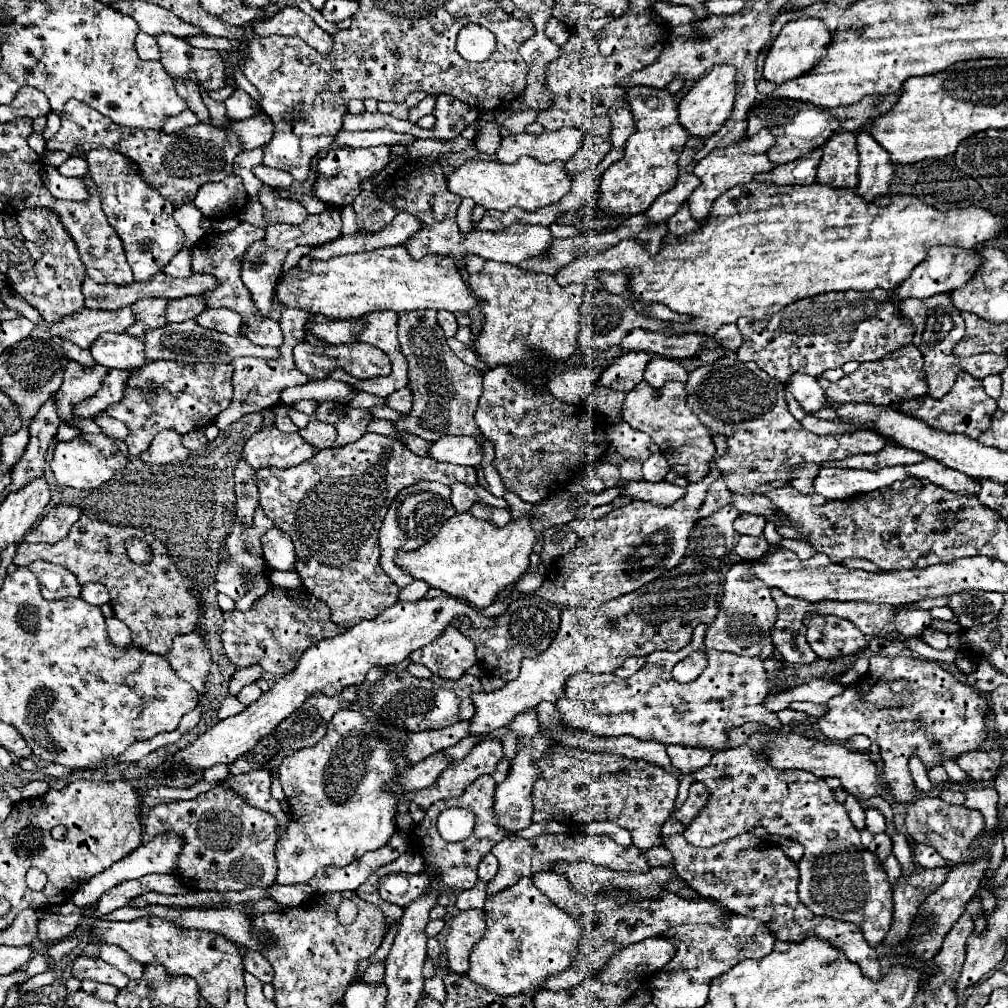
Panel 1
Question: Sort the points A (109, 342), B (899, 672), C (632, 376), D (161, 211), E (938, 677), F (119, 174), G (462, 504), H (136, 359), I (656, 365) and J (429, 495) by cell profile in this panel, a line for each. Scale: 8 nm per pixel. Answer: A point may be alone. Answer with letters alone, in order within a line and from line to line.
A H
B E
C
D F
G
I
J

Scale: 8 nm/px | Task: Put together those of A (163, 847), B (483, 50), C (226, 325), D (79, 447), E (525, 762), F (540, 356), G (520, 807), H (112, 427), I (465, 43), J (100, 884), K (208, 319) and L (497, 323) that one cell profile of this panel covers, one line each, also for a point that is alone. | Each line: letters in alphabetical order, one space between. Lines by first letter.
A J
B I
C K
D
E G
F L
H

